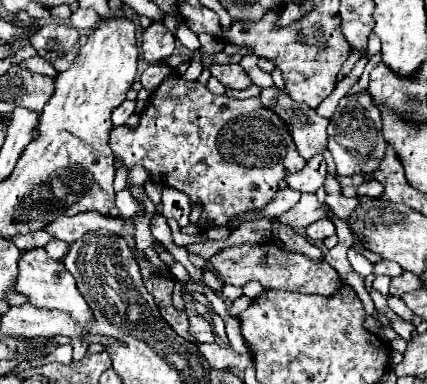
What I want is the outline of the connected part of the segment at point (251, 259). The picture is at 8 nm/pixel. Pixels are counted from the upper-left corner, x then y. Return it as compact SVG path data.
M266 242L266 244L244 244L234 246L228 250L218 252L214 258L210 258L210 268L216 270L226 284L244 286L250 280L258 280L266 290L288 290L288 292L300 292L300 294L320 294L320 296L332 296L340 288L346 286L342 276L326 262L312 262L302 254L288 252L280 248L278 244Z

